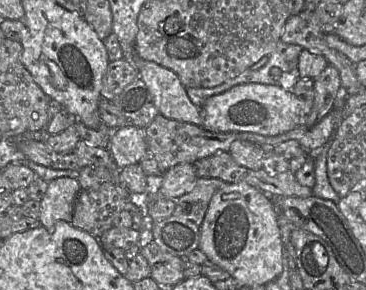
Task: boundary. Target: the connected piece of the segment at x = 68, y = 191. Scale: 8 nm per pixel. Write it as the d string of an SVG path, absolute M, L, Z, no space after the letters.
M60 177L49 181L47 190L40 200L38 219L41 226L51 228L59 220L70 222L80 191L81 187L77 179Z

